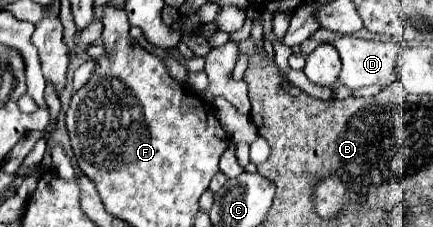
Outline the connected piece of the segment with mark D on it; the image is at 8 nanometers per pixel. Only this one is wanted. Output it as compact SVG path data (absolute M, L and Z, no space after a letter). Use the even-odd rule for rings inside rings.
M340 35L332 41L332 47L336 47L340 59L342 59L342 71L340 81L348 89L358 89L366 85L382 85L388 87L396 81L396 55L400 55L400 45L394 41L382 43L382 41L370 41L360 39L354 35Z

